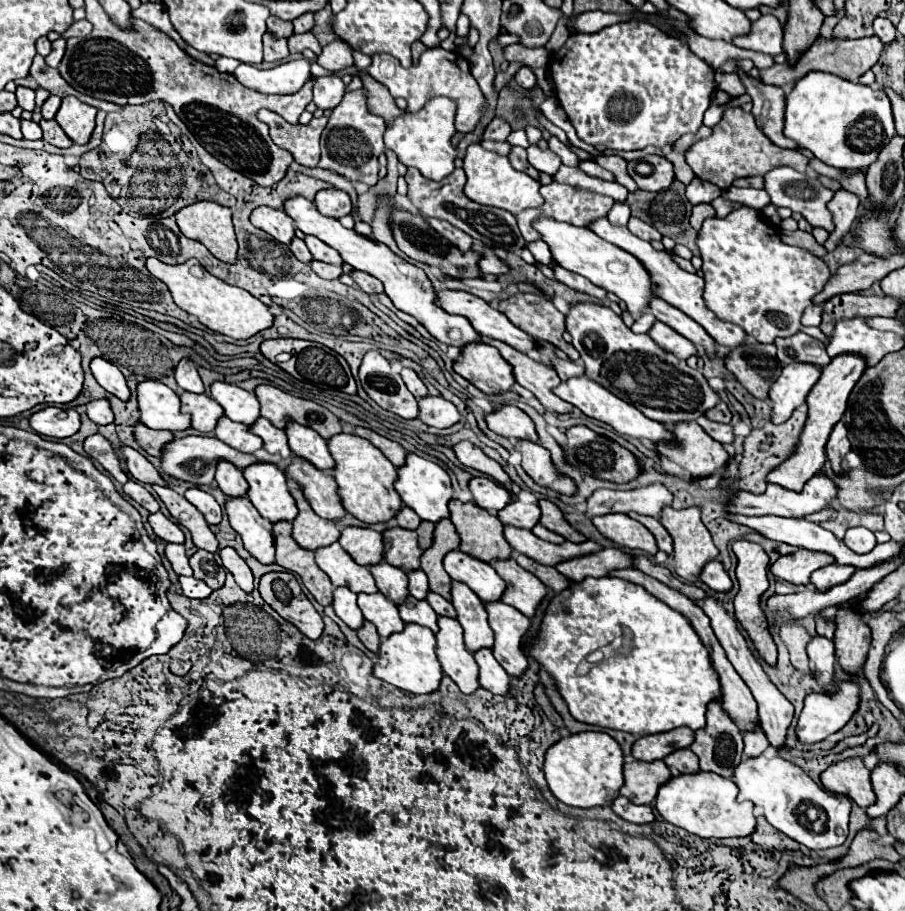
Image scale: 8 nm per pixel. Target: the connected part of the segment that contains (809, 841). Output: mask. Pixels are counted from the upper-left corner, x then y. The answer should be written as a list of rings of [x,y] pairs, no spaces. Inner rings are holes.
[[[755,757],[735,767],[733,783],[739,787],[739,797],[761,807],[765,819],[791,837],[793,841],[809,849],[829,849],[843,845],[847,839],[847,825],[851,813],[851,801],[843,795],[835,795],[819,787],[801,767],[781,757]]]

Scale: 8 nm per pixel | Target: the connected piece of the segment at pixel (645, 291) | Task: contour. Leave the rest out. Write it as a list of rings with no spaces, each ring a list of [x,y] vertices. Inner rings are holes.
[[[541,217],[541,219],[533,221],[533,229],[541,235],[541,241],[545,241],[549,245],[549,251],[557,265],[561,265],[563,269],[573,271],[577,275],[583,275],[585,279],[589,279],[597,287],[603,287],[609,293],[615,293],[627,305],[627,309],[633,317],[643,315],[643,311],[647,309],[647,301],[651,301],[651,297],[655,297],[651,293],[651,287],[649,287],[651,281],[649,281],[643,265],[639,265],[639,261],[635,261],[635,257],[631,257],[631,253],[611,245],[609,241],[603,241],[601,237],[591,233],[587,227],[575,227],[571,223],[559,223],[549,217]]]

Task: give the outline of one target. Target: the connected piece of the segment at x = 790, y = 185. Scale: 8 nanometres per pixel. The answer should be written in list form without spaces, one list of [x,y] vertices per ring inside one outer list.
[[[777,167],[765,175],[765,191],[773,199],[775,207],[789,207],[791,211],[799,213],[811,227],[821,227],[829,233],[835,229],[831,211],[827,209],[827,203],[833,199],[833,191],[823,187],[817,177],[811,177],[807,173],[799,173],[793,167]]]

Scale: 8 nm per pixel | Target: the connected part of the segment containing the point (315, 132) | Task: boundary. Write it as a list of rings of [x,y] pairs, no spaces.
[[[261,109],[257,119],[269,127],[269,135],[275,145],[287,149],[299,165],[317,167],[319,163],[319,137],[327,125],[327,117],[311,119],[309,125],[291,125],[277,113]]]

